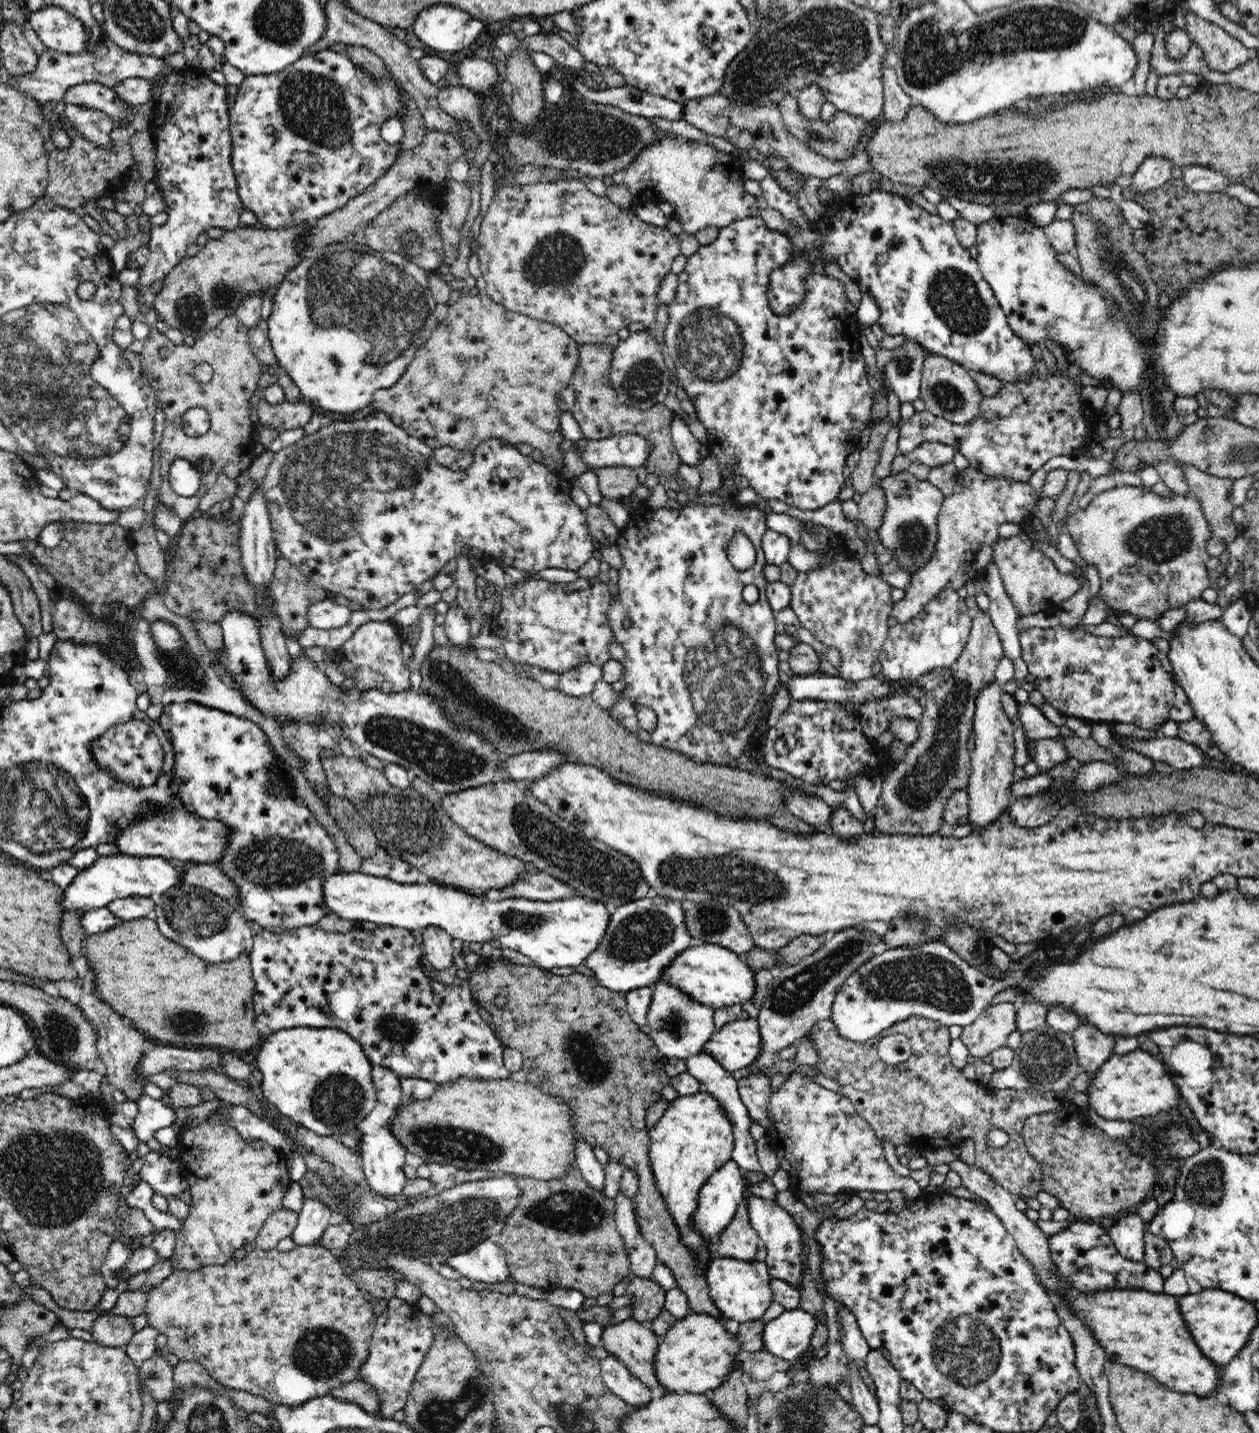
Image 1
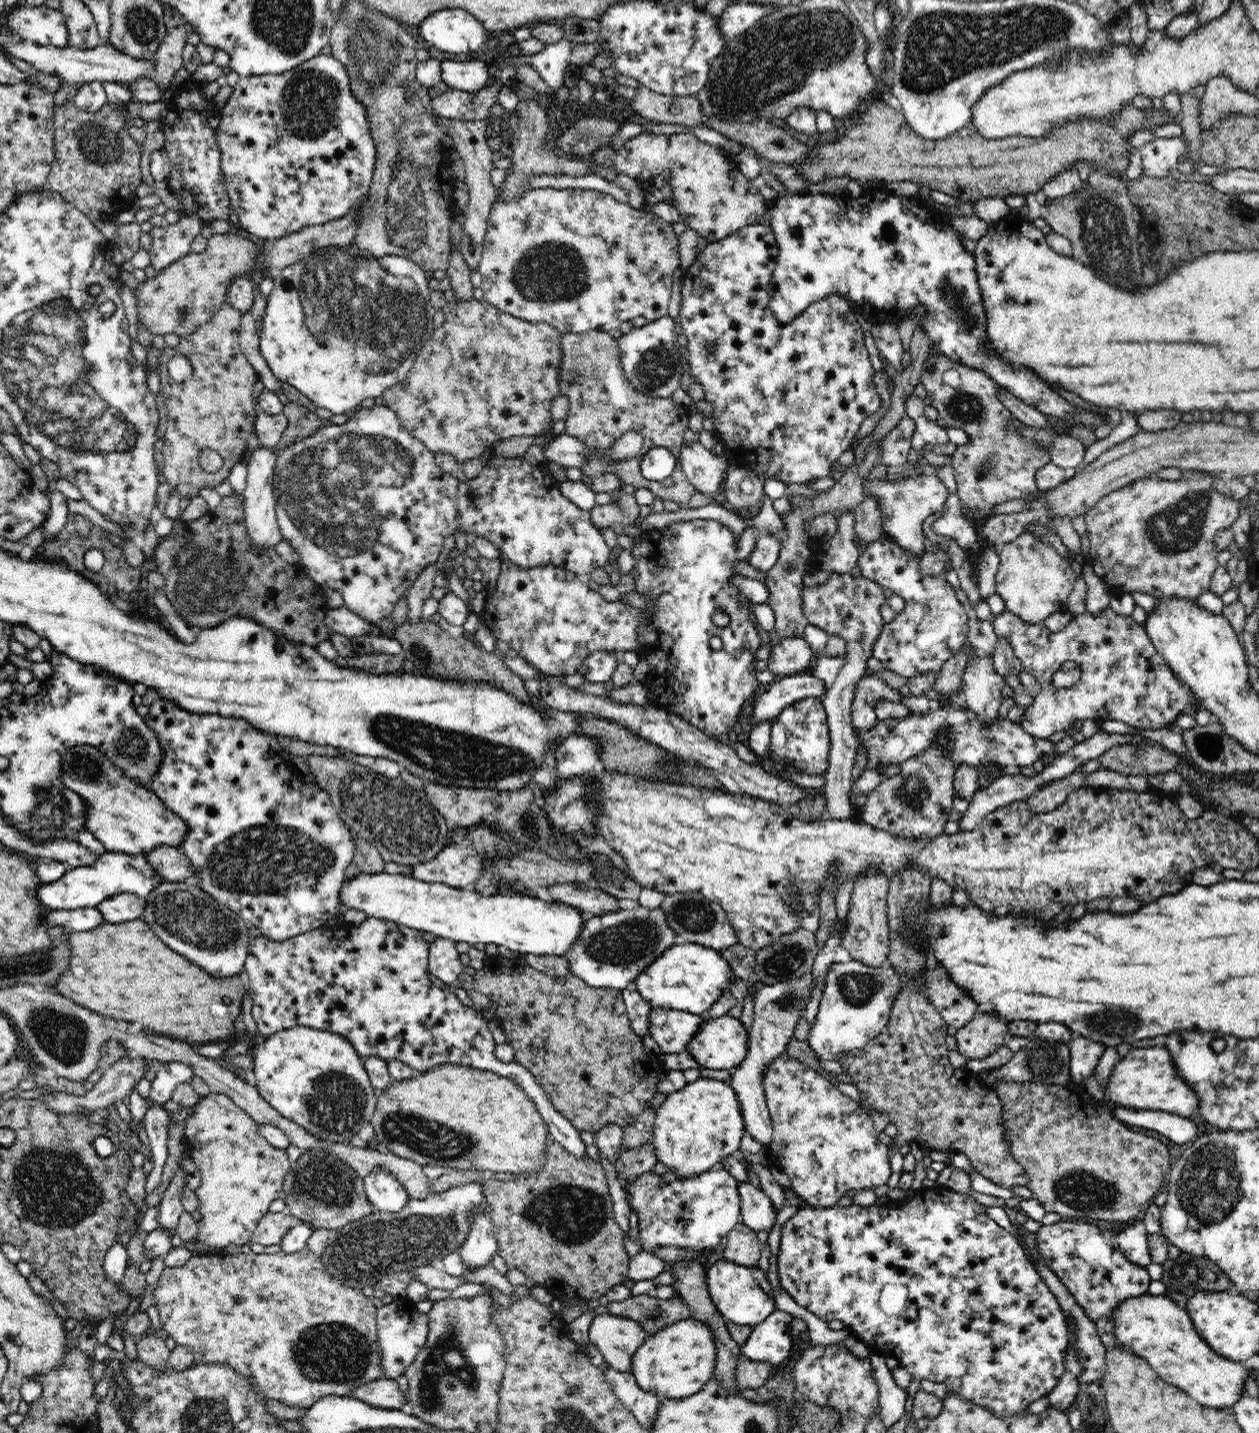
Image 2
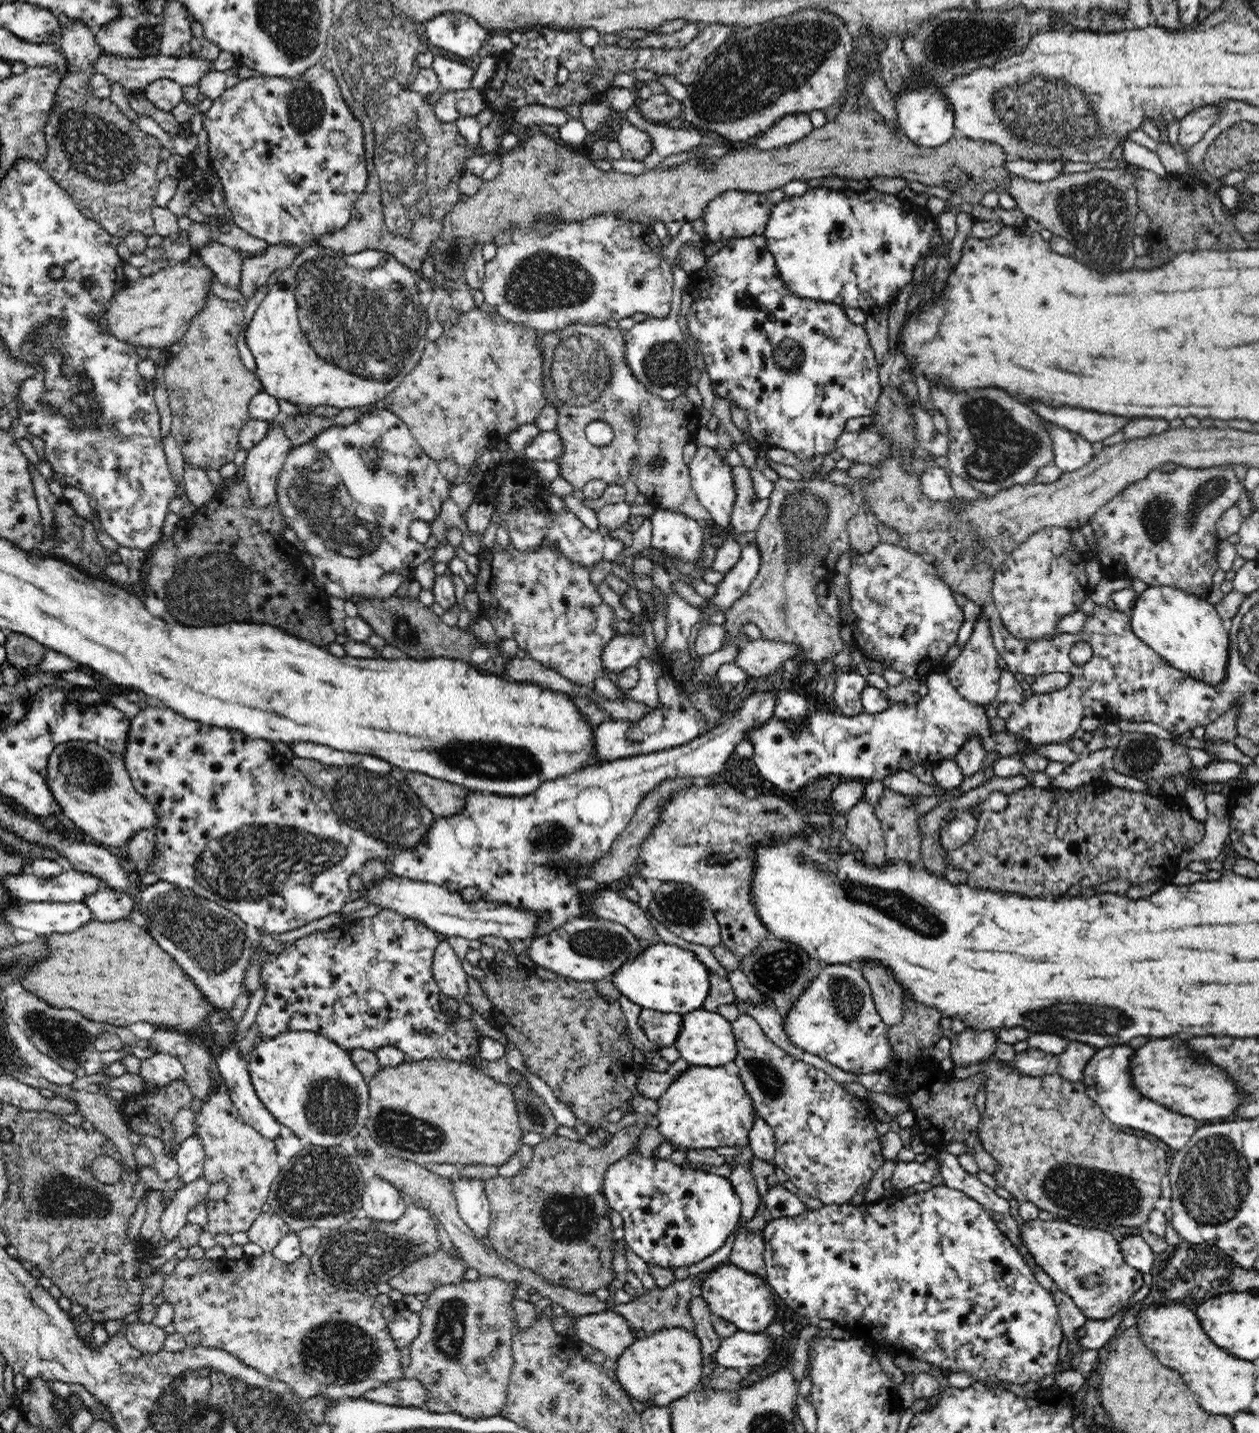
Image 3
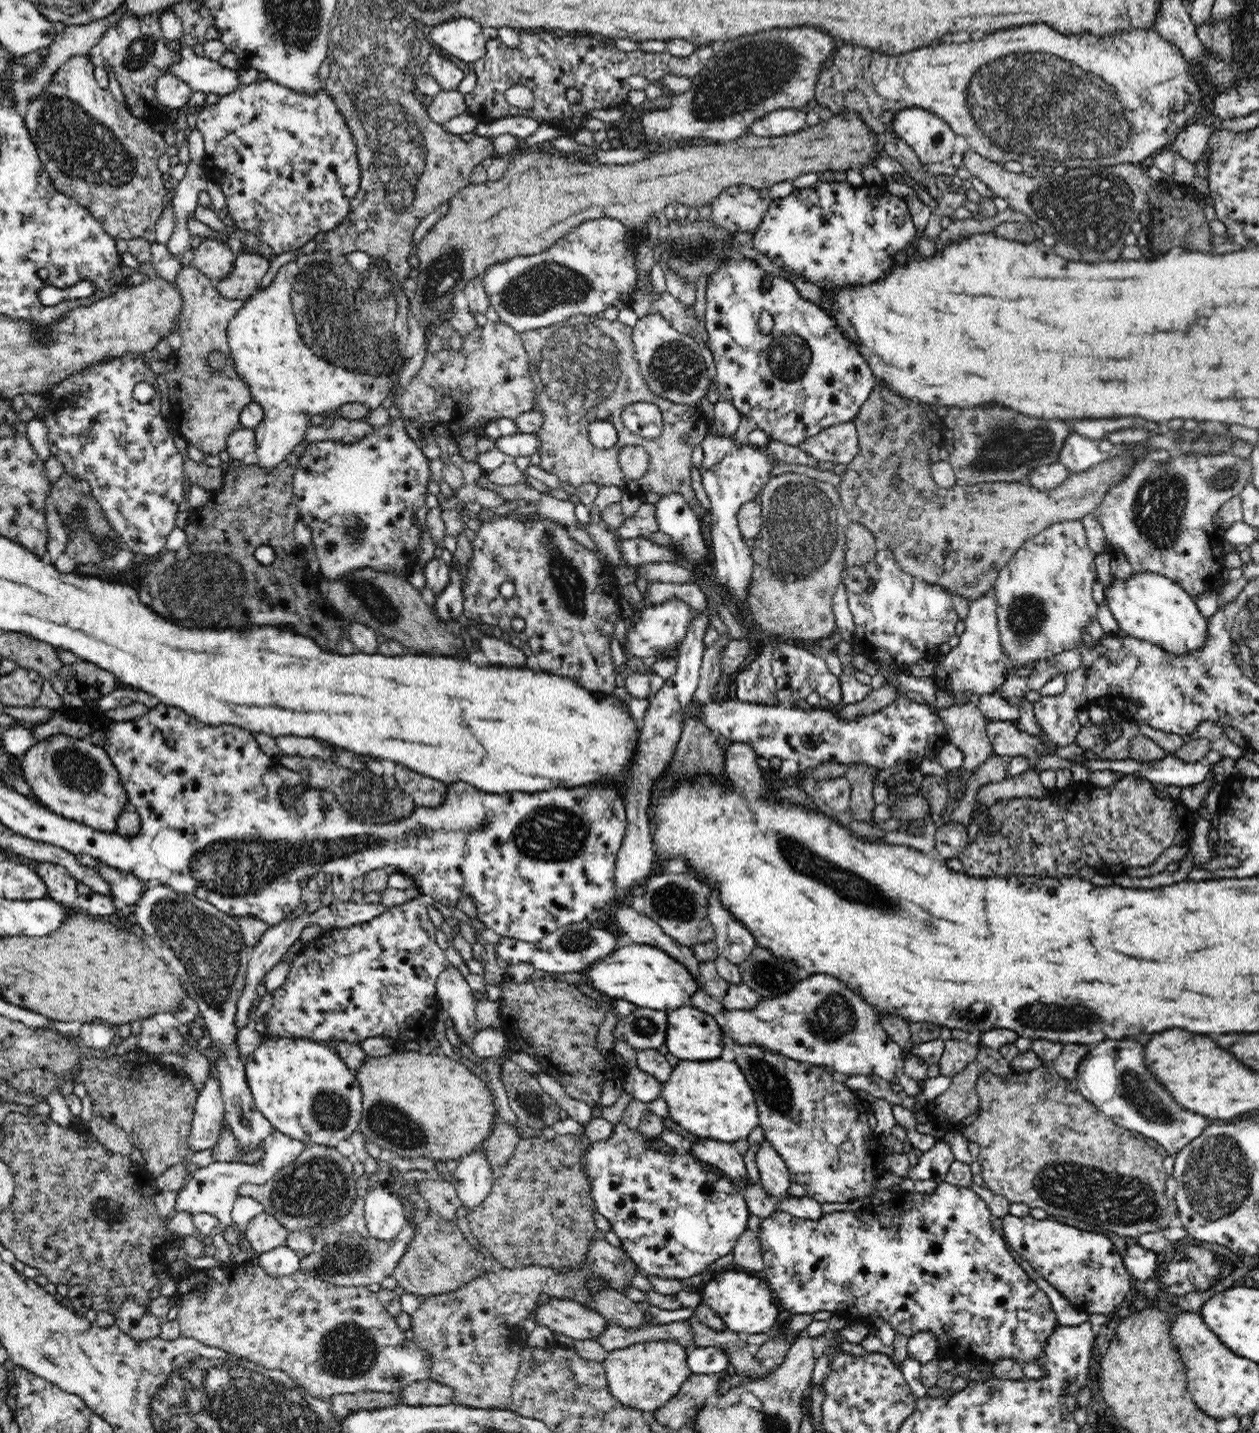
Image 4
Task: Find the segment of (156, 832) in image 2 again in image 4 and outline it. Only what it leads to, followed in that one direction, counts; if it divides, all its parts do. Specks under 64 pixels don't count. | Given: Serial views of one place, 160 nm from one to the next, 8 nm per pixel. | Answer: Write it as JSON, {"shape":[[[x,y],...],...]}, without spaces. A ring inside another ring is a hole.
{"shape":[[[56,734],[48,740],[42,740],[30,747],[23,755],[17,758],[21,776],[26,781],[29,789],[32,790],[35,798],[40,804],[49,808],[52,812],[64,818],[79,822],[96,830],[114,832],[119,816],[126,807],[131,807],[127,792],[123,789],[119,774],[107,756],[103,747],[93,745],[90,740],[80,740]]]}

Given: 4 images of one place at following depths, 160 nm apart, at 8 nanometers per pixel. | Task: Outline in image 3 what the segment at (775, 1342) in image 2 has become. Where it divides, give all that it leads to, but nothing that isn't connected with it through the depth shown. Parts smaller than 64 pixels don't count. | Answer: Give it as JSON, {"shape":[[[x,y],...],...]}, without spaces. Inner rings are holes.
{"shape":[[[736,1331],[732,1336],[721,1339],[714,1362],[718,1367],[736,1368],[744,1372],[754,1369],[770,1358],[775,1340],[766,1331],[758,1334]]]}

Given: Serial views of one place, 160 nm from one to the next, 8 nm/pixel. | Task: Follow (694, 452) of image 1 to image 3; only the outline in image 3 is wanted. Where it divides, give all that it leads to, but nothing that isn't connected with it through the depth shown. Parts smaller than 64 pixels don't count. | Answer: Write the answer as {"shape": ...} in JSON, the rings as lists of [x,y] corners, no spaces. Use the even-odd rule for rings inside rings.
{"shape":[[[700,445],[696,448],[695,455],[688,465],[692,488],[698,500],[704,508],[711,514],[713,524],[719,530],[732,531],[732,506],[736,500],[736,487],[734,487],[734,477],[732,477],[732,466],[720,454],[716,453],[712,447]]]}

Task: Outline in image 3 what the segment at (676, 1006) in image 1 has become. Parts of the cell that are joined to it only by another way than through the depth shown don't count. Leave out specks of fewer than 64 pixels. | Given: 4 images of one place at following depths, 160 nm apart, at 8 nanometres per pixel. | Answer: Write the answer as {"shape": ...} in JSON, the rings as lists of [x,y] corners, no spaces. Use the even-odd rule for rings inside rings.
{"shape":[[[642,1009],[637,1023],[650,1042],[661,1049],[675,1044],[681,1029],[682,1015]]]}

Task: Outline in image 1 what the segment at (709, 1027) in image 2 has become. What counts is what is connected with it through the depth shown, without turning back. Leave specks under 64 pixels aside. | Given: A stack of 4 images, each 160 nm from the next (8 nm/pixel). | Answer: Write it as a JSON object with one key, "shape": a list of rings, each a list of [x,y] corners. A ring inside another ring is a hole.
{"shape":[[[738,1019],[724,1023],[705,1042],[703,1050],[721,1064],[726,1071],[734,1073],[756,1062],[761,1051],[761,1036],[757,1019]]]}

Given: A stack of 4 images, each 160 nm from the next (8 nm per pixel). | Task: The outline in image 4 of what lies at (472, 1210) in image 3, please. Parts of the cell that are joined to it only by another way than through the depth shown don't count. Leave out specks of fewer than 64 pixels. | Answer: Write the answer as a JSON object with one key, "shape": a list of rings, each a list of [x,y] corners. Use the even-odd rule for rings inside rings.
{"shape":[[[483,1146],[461,1156],[457,1161],[457,1169],[452,1173],[455,1178],[452,1184],[462,1205],[468,1209],[468,1213],[482,1206],[493,1183],[492,1166]]]}

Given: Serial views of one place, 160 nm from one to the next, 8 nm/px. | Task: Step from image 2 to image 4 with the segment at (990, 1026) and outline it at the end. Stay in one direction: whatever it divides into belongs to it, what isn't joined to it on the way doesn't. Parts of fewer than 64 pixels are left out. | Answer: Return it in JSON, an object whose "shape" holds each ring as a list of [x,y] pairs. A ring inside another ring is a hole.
{"shape":[[[954,1038],[945,1040],[943,1053],[937,1064],[940,1068],[940,1075],[951,1078],[963,1073],[966,1066],[977,1058],[980,1046],[979,1043],[970,1044]]]}

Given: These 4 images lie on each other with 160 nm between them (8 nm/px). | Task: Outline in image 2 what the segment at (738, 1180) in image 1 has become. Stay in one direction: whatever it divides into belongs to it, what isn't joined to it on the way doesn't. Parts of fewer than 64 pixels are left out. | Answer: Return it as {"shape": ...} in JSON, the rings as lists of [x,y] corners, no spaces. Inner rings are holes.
{"shape":[[[724,1168],[710,1169],[689,1179],[676,1178],[673,1182],[660,1183],[662,1175],[654,1171],[646,1171],[635,1179],[626,1178],[628,1206],[636,1211],[638,1216],[638,1238],[641,1250],[654,1250],[656,1246],[674,1246],[686,1250],[711,1250],[727,1236],[734,1225],[741,1222],[741,1196],[738,1190],[738,1181]]]}

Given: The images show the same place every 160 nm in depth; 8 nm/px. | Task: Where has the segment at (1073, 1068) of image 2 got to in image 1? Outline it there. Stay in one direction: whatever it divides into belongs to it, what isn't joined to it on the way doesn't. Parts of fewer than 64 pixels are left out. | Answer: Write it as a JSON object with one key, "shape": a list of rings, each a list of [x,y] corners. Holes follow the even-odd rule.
{"shape":[[[1081,1020],[1081,1024],[1072,1033],[1079,1065],[1085,1072],[1096,1074],[1114,1053],[1115,1036],[1100,1032],[1090,1026],[1087,1020]]]}

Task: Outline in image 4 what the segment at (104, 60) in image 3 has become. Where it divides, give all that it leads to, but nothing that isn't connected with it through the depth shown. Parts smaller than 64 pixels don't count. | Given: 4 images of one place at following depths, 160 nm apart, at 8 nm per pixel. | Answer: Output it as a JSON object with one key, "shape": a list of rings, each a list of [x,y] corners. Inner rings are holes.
{"shape":[[[180,45],[180,60],[174,62],[168,72],[186,82],[188,88],[222,96],[243,85],[240,81],[240,70],[224,68],[219,61],[205,55],[196,55],[191,46]]]}

